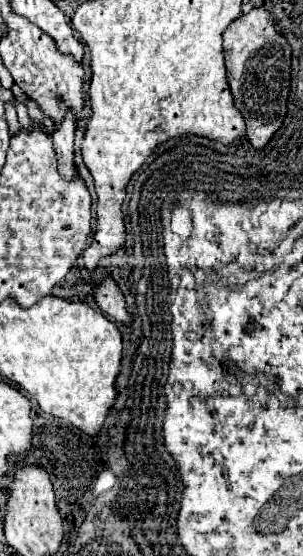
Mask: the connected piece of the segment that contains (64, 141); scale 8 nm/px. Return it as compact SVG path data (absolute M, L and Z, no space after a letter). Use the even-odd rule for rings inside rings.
M67 116L59 128L55 128L53 144L57 152L57 168L65 180L73 180L77 170L73 162L73 140L75 140L75 120Z

